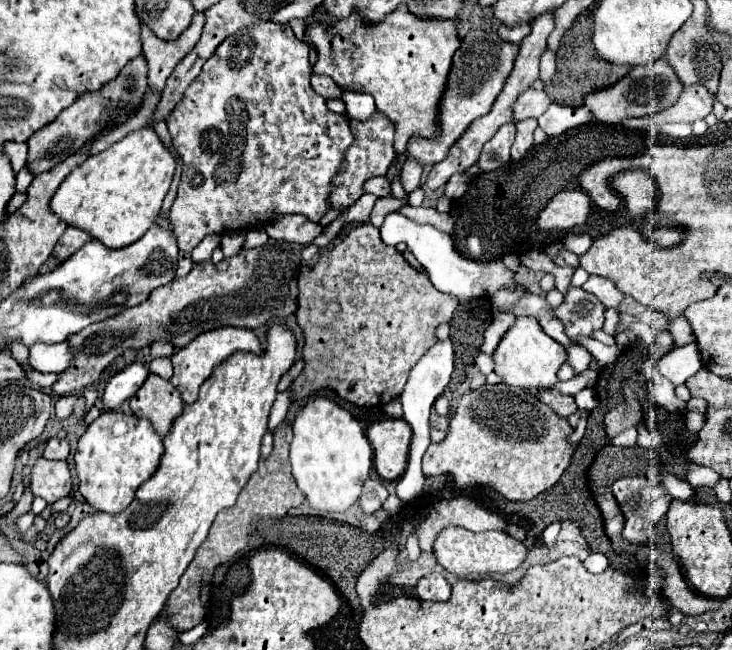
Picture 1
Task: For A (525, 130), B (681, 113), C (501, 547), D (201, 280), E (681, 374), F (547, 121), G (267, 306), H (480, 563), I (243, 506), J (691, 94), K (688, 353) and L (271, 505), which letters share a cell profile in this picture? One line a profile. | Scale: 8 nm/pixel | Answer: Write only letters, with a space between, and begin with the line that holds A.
A
B J
C H
D G
E K
F
I L

